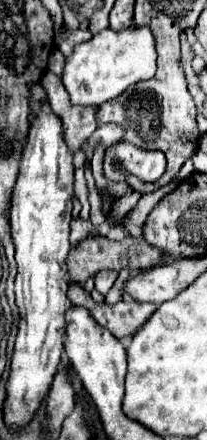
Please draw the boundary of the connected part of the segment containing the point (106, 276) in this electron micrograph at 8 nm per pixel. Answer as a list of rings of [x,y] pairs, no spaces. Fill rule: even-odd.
[[[107,269],[99,271],[97,279],[95,279],[95,289],[105,295],[113,287],[113,283],[115,283],[117,277],[119,277],[119,271],[107,271]]]

